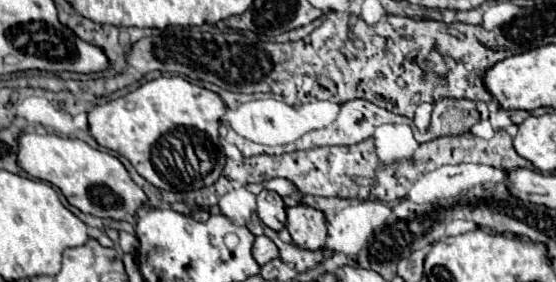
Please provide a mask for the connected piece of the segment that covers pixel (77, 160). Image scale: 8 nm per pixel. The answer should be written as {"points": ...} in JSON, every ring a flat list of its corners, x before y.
{"points":[[28,128,19,137,17,157,19,165,31,177,55,185,57,189,61,189,61,193,73,207,93,217,125,221,127,215,135,217,147,203,143,189,133,183,127,169,117,157,97,151,81,139,71,139,71,137,63,139,55,133,43,134,39,129,37,131]]}

